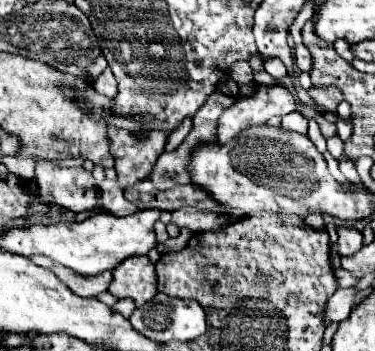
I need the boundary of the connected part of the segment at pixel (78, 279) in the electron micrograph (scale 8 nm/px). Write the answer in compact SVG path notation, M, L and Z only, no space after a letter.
M32 256L30 260L42 268L52 270L78 296L98 296L106 292L112 282L112 272L102 272L98 276L78 276L76 272L70 272L70 268L64 268L62 264L54 264L54 260L46 256Z

